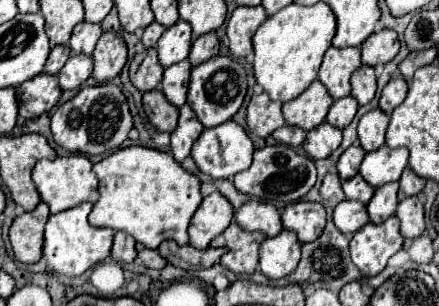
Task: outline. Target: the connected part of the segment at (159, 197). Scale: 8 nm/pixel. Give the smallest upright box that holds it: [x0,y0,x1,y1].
[88,146,202,248]

